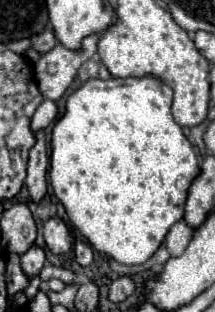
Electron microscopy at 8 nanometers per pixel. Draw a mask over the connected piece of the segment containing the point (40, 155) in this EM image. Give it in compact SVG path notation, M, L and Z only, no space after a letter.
M35 132L35 146L29 150L29 162L27 162L27 188L29 198L33 202L39 202L47 192L47 146L45 146L45 132Z

